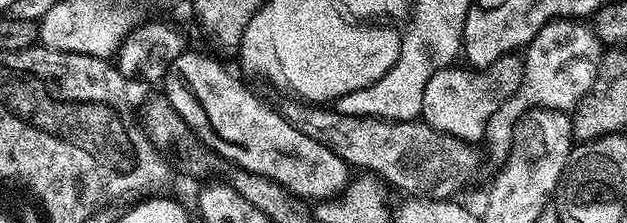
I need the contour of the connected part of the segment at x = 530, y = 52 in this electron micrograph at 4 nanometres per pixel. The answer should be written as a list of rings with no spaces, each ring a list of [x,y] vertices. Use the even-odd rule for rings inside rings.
[[[561,18],[552,20],[525,47],[522,82],[514,94],[505,97],[502,106],[487,120],[483,143],[488,144],[488,156],[500,166],[507,158],[513,142],[517,120],[534,108],[570,112],[580,103],[593,85],[604,48],[596,33],[584,22]]]

